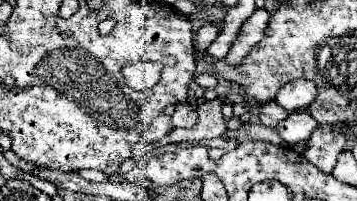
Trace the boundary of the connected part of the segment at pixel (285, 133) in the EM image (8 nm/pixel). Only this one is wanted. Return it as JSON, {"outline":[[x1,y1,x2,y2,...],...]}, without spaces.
{"outline":[[295,111,287,119,279,121,277,131,279,131,279,135,285,143,293,145,293,143,299,143,299,141,307,141,317,127,319,127,317,121,309,113]]}

